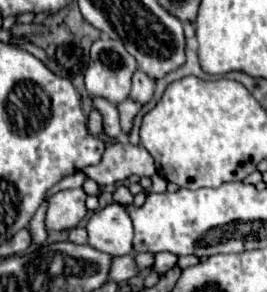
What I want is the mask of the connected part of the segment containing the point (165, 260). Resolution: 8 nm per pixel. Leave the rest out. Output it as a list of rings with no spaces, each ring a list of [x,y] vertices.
[[[156,253],[154,255],[154,265],[152,265],[152,269],[158,273],[158,275],[162,275],[162,273],[166,273],[168,269],[172,269],[174,265],[176,265],[176,255],[172,255],[172,253]]]

